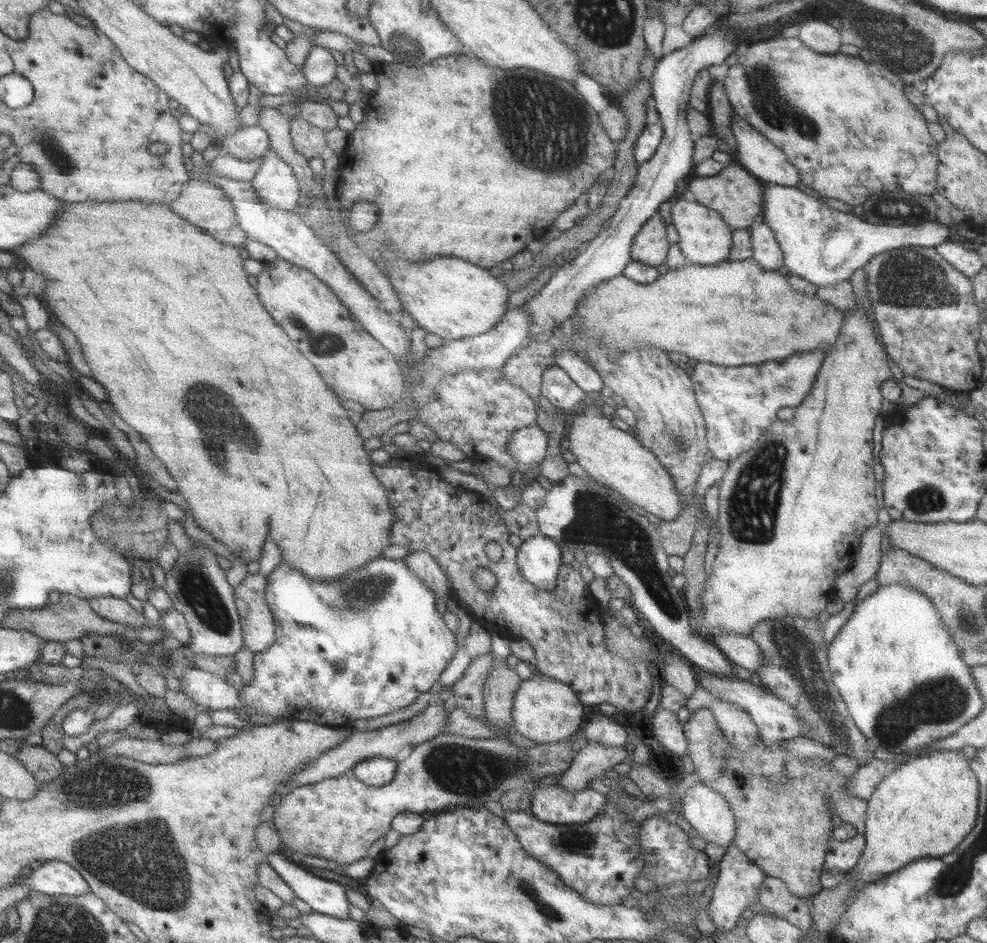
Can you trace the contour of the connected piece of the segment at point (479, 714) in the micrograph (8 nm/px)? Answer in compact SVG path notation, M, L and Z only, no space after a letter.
M494 652L479 656L466 676L454 686L454 697L458 699L456 706L468 709L474 718L487 721L484 685L496 669L496 659Z

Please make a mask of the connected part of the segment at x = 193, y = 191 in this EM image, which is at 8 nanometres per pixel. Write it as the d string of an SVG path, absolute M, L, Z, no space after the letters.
M195 177L184 188L183 193L173 204L172 209L180 213L180 216L190 220L192 224L203 228L226 244L236 245L244 249L244 243L250 241L247 232L241 227L240 214L237 212L233 198L227 194L224 188L216 186L214 182L206 182L206 180Z

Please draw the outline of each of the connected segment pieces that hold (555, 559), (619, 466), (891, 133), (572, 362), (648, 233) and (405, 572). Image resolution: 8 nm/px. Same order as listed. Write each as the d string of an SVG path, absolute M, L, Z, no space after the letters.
M540 534L530 538L519 548L518 564L538 588L555 591L563 571L564 550L552 537Z
M594 405L584 412L573 412L572 418L569 436L571 451L594 480L616 489L630 503L637 504L664 522L688 515L688 508L677 493L672 475L656 459L656 454L644 448L642 442L638 442L628 431L616 428Z
M775 38L766 42L756 42L750 45L744 56L737 58L737 63L730 65L726 77L722 78L733 112L747 120L752 127L769 138L778 148L784 151L787 159L798 169L802 186L808 186L821 196L842 200L852 207L863 204L869 196L885 191L898 191L908 195L930 195L935 193L939 142L932 138L927 127L927 121L922 111L912 104L905 93L906 79L891 71L886 65L878 62L873 56L854 54L820 54L807 48L798 38Z
M558 349L555 354L558 365L565 368L582 389L590 395L599 395L605 387L598 371L572 349Z
M656 213L642 225L639 233L634 235L631 258L656 267L665 262L670 245L666 223L659 213Z
M382 557L373 560L364 568L354 569L343 577L333 581L321 581L308 576L303 570L297 569L293 564L283 561L278 568L269 576L267 595L272 610L275 612L279 628L277 630L277 641L272 648L258 653L256 660L256 676L253 681L245 683L241 692L241 699L245 706L252 706L256 713L264 716L274 716L280 721L300 720L314 721L323 725L341 727L342 725L352 725L357 720L364 718L375 718L386 716L393 712L398 712L407 706L413 705L425 692L430 692L436 682L441 682L444 673L455 660L460 652L460 644L455 632L445 619L444 613L440 612L443 604L437 594L429 587L429 584L422 580L407 563L407 560L390 559Z

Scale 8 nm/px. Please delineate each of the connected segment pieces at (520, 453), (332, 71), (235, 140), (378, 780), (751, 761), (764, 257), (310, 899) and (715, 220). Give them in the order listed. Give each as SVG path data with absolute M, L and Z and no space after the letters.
M539 425L518 430L510 439L510 451L521 465L541 464L548 456L550 438Z
M319 46L309 56L304 70L311 86L319 88L322 85L332 84L338 78L338 60L328 48Z
M260 124L242 127L221 142L221 150L230 152L242 160L256 160L272 150L270 133Z
M374 756L364 760L355 768L356 776L370 786L388 786L399 771L399 764L393 758Z
M709 708L691 712L689 720L683 724L683 731L688 739L687 752L693 760L695 773L700 781L724 796L733 809L737 818L733 843L766 875L780 878L786 883L788 891L794 896L806 899L821 892L820 876L826 862L826 845L834 828L830 823L832 814L838 814L842 821L857 828L860 835L865 831L867 803L845 790L845 784L851 776L839 774L826 759L792 758L786 752L783 741L768 746L759 740L748 752L740 752L725 739Z
M763 222L748 229L753 246L753 259L765 269L778 270L783 265L783 256L770 225Z
M281 851L269 854L268 862L315 912L341 919L351 918L354 907L348 900L346 885L319 878L318 874L292 862Z
M677 195L673 199L672 224L679 234L677 244L687 258L688 263L697 265L715 265L719 262L728 261L728 255L732 246L731 226L720 216L717 210L708 208L689 195Z

